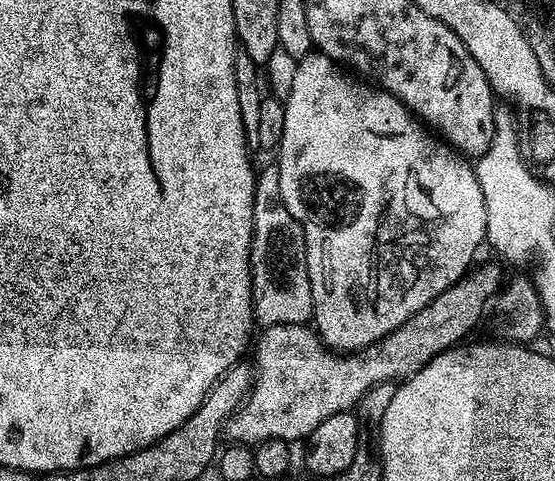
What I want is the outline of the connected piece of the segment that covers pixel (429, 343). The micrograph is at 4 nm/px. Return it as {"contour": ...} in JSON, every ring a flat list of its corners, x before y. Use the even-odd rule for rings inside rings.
{"contour":[[500,264,481,265,465,274,461,280,456,281,443,295,439,295,423,311,411,315,407,323,400,325,395,331,391,331,383,339,379,339,373,345,365,349,359,349,355,353,338,355,330,349,316,332,308,324,304,325,270,325,260,330,255,341,255,348,251,353,253,366,253,385,249,389,245,402,225,422,224,432,228,440,250,447,256,447,262,441,279,441,282,443,304,442,323,423,323,419,331,419,331,415,348,413,361,400,362,395,373,385,384,381,394,383,410,377,412,373,418,373,424,365,435,355,452,349,453,346,462,344,465,337,481,321,489,300,498,296,502,288]]}

